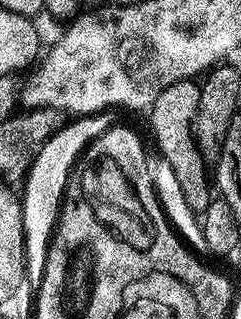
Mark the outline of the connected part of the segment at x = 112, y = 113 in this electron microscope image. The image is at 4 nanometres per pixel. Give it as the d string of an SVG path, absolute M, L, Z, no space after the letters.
M102 110L100 113L83 115L70 120L55 135L38 146L23 191L21 190L21 222L24 229L26 281L34 291L41 288L45 274L46 252L52 241L53 230L56 228L61 202L64 200L65 188L69 182L77 158L84 152L98 135L117 124L116 110Z

